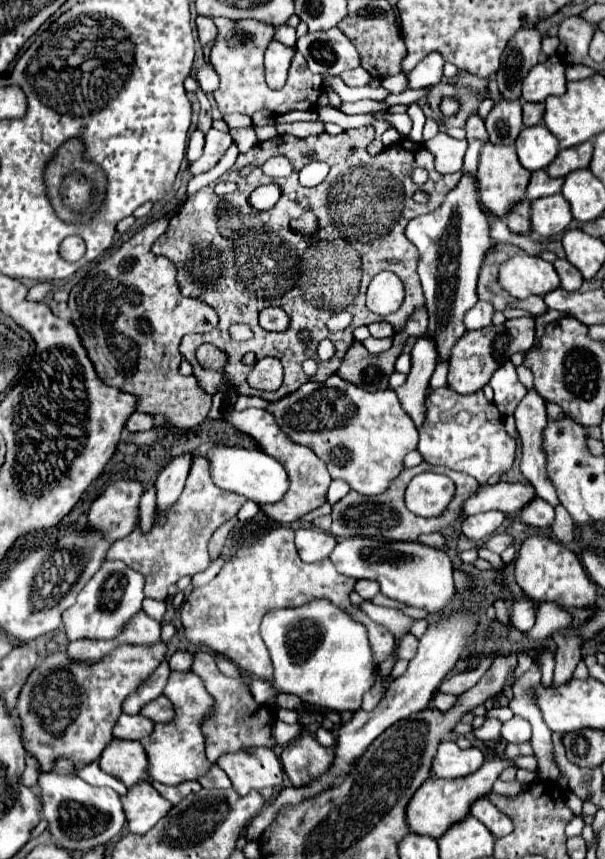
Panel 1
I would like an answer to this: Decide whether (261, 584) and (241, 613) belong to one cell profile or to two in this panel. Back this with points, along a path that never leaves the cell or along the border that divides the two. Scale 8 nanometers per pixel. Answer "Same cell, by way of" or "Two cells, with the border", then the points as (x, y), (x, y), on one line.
Same cell, by way of (244, 612)

